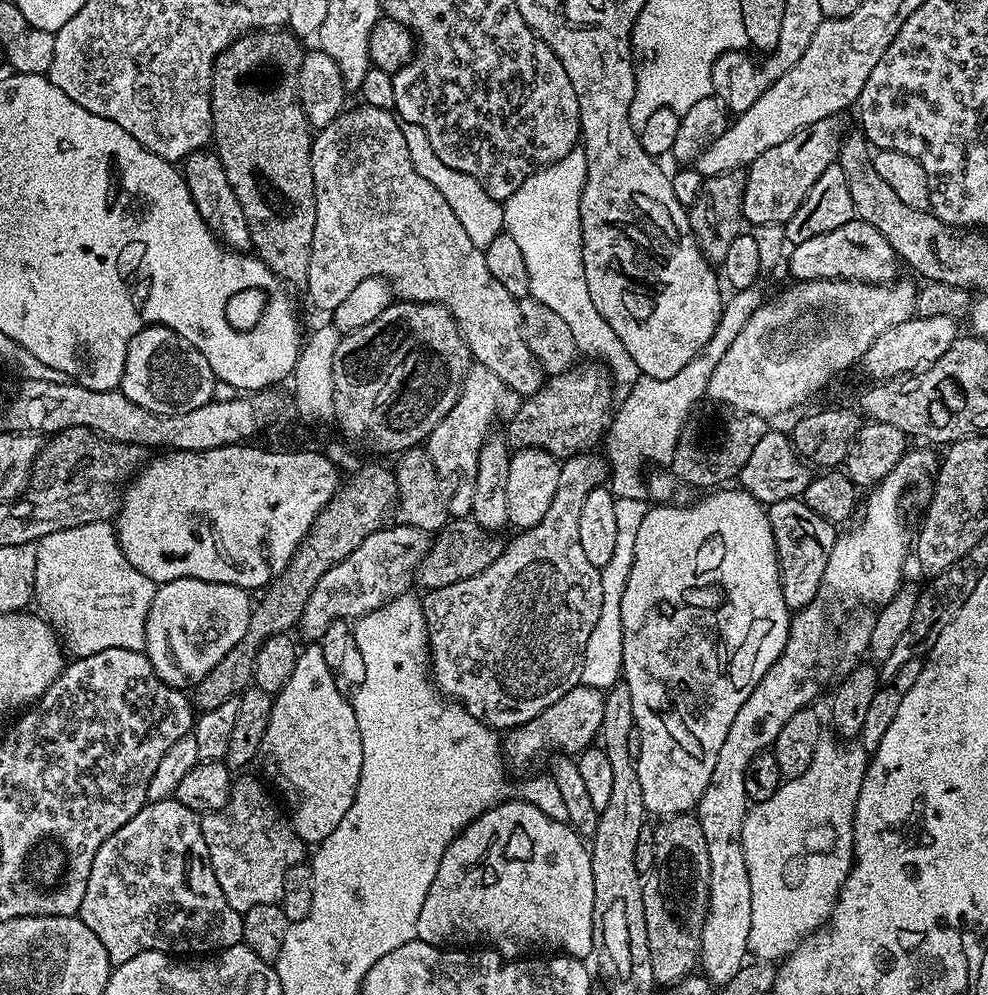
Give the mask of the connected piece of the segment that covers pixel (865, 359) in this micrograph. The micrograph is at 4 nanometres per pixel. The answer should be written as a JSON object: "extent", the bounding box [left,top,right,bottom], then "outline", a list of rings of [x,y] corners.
{"extent":[862,316,958,382],"outline":[[[917,316],[906,322],[898,322],[898,326],[890,326],[870,342],[868,351],[862,357],[862,365],[876,382],[903,377],[931,366],[958,338],[958,322],[954,318],[941,316]]]}

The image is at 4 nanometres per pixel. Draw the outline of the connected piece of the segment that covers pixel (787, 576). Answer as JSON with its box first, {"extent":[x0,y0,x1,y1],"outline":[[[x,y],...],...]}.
{"extent":[766,498,838,610],"outline":[[[793,498],[779,500],[766,508],[776,543],[782,598],[790,610],[802,610],[814,602],[824,577],[822,569],[828,561],[828,549],[832,547],[838,535],[834,524],[816,513],[813,516],[796,516],[796,508],[802,505],[804,503],[800,498]]]}

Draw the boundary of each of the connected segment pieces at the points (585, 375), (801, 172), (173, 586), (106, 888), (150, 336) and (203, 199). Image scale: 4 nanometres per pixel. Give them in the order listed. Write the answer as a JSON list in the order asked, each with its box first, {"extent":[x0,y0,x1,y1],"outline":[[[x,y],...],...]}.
[{"extent":[508,363,614,458],"outline":[[[599,363],[589,364],[589,368],[573,366],[567,372],[551,377],[536,395],[523,401],[520,413],[508,424],[508,440],[513,444],[513,449],[544,449],[556,458],[567,458],[591,449],[593,440],[601,439],[602,431],[609,425],[614,412],[614,404],[612,406],[614,376],[611,371],[603,372],[600,369],[603,367]]]},{"extent":[742,115,846,225],"outline":[[[839,115],[826,116],[816,122],[810,122],[802,130],[790,134],[784,142],[770,146],[753,164],[746,169],[744,181],[744,207],[742,216],[752,224],[783,225],[798,210],[806,190],[818,182],[822,170],[837,163],[840,154],[840,142],[846,128],[840,125]]]},{"extent":[144,578,254,690],"outline":[[[194,578],[159,585],[146,618],[144,643],[144,652],[158,678],[171,688],[181,690],[202,682],[202,678],[206,678],[206,674],[210,674],[248,632],[254,607],[248,596],[245,589],[233,584],[215,584]]]},{"extent":[78,798,244,965],"outline":[[[175,798],[155,800],[145,804],[142,810],[138,810],[138,814],[134,814],[134,818],[130,818],[130,822],[126,822],[126,826],[122,826],[118,830],[114,830],[114,834],[110,834],[110,838],[106,838],[106,842],[102,842],[102,846],[98,846],[98,854],[94,854],[94,866],[90,866],[90,878],[86,882],[86,898],[82,898],[82,906],[80,907],[78,915],[81,922],[83,922],[86,926],[90,926],[90,930],[94,930],[94,934],[98,934],[98,942],[102,942],[102,946],[106,946],[106,954],[112,960],[113,965],[121,964],[122,962],[130,962],[130,958],[134,958],[140,952],[158,951],[171,953],[173,950],[175,950],[180,954],[188,954],[184,952],[200,952],[196,954],[215,954],[225,948],[241,943],[241,941],[244,939],[244,917],[241,909],[237,907],[237,905],[231,904],[231,902],[228,901],[228,898],[224,895],[224,891],[220,885],[220,880],[218,877],[216,877],[215,870],[212,869],[212,855],[208,853],[208,838],[204,835],[204,826],[201,817],[197,815],[197,813],[191,812],[191,810],[189,810],[181,800]]]},{"extent":[122,324,218,412],"outline":[[[149,324],[128,344],[128,353],[124,363],[124,378],[122,381],[124,396],[138,402],[143,408],[163,406],[168,410],[185,412],[198,410],[198,406],[206,406],[217,395],[218,381],[211,366],[204,361],[204,355],[197,352],[190,342],[186,342],[173,328],[164,324]]]},{"extent":[182,150,254,250],"outline":[[[212,150],[192,152],[182,161],[182,175],[192,195],[194,206],[199,208],[209,228],[229,249],[248,250],[254,244],[254,231],[249,224],[249,212],[232,189],[219,156]]]}]

